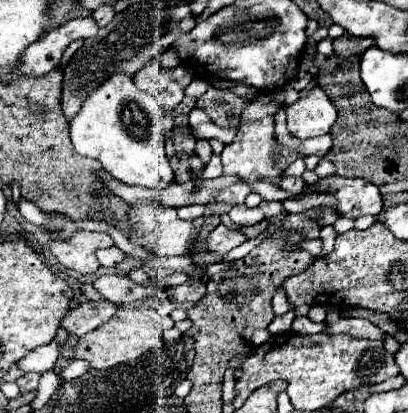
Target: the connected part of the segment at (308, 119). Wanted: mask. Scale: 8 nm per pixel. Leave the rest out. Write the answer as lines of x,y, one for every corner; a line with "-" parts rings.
313,87
305,99
295,101
285,111
287,129
299,139
311,139
329,133
337,119
337,109
321,87

